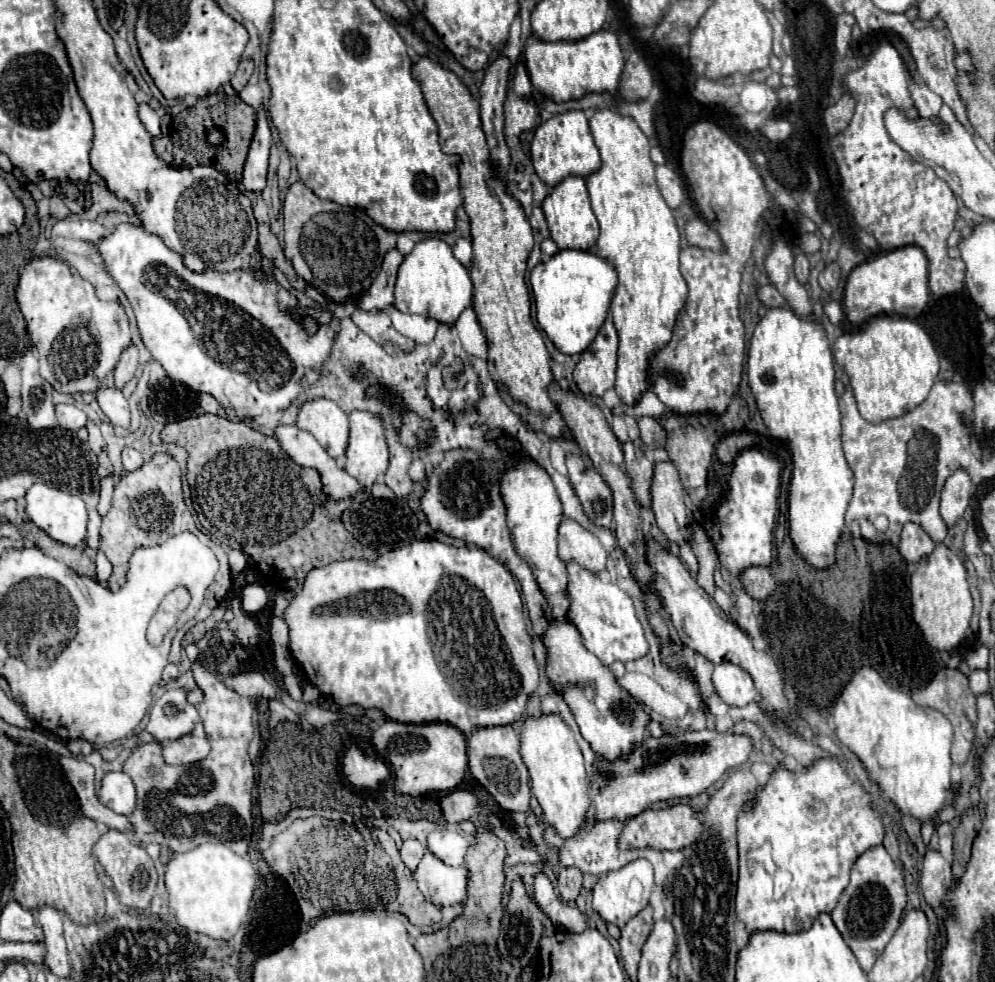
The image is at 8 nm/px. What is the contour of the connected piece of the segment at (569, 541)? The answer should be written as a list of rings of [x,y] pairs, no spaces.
[[[562,517],[558,527],[558,555],[562,561],[576,561],[592,573],[606,565],[606,551],[598,537],[568,517]]]

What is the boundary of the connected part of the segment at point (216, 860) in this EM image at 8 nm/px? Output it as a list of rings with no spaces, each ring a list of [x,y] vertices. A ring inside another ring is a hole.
[[[204,843],[196,849],[170,857],[164,885],[170,909],[184,929],[204,933],[212,939],[232,939],[248,915],[257,877],[258,871],[252,863],[249,847],[246,855],[238,855],[222,843]]]

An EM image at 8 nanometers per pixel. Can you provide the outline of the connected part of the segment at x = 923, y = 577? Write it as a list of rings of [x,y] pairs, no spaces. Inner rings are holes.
[[[936,545],[932,553],[926,553],[914,573],[910,583],[912,593],[912,613],[914,621],[924,633],[924,639],[934,649],[954,649],[964,639],[972,613],[974,613],[974,601],[966,579],[966,569],[960,561],[960,557],[946,545]]]

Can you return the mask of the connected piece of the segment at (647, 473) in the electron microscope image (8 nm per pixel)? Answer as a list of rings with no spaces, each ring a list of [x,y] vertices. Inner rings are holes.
[[[632,441],[622,443],[622,451],[624,451],[624,463],[626,463],[628,477],[632,479],[632,491],[644,507],[650,507],[650,483],[652,483],[654,461],[648,461],[644,451]]]

